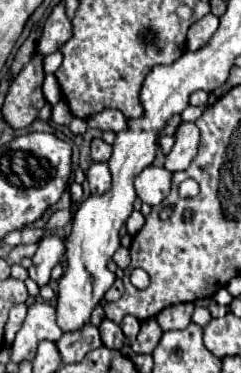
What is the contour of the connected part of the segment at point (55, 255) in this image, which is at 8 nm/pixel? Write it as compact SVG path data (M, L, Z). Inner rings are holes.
M45 235L39 241L39 249L33 255L33 265L29 267L29 277L41 287L47 285L51 279L51 271L55 265L61 263L65 255L65 237L59 235Z

